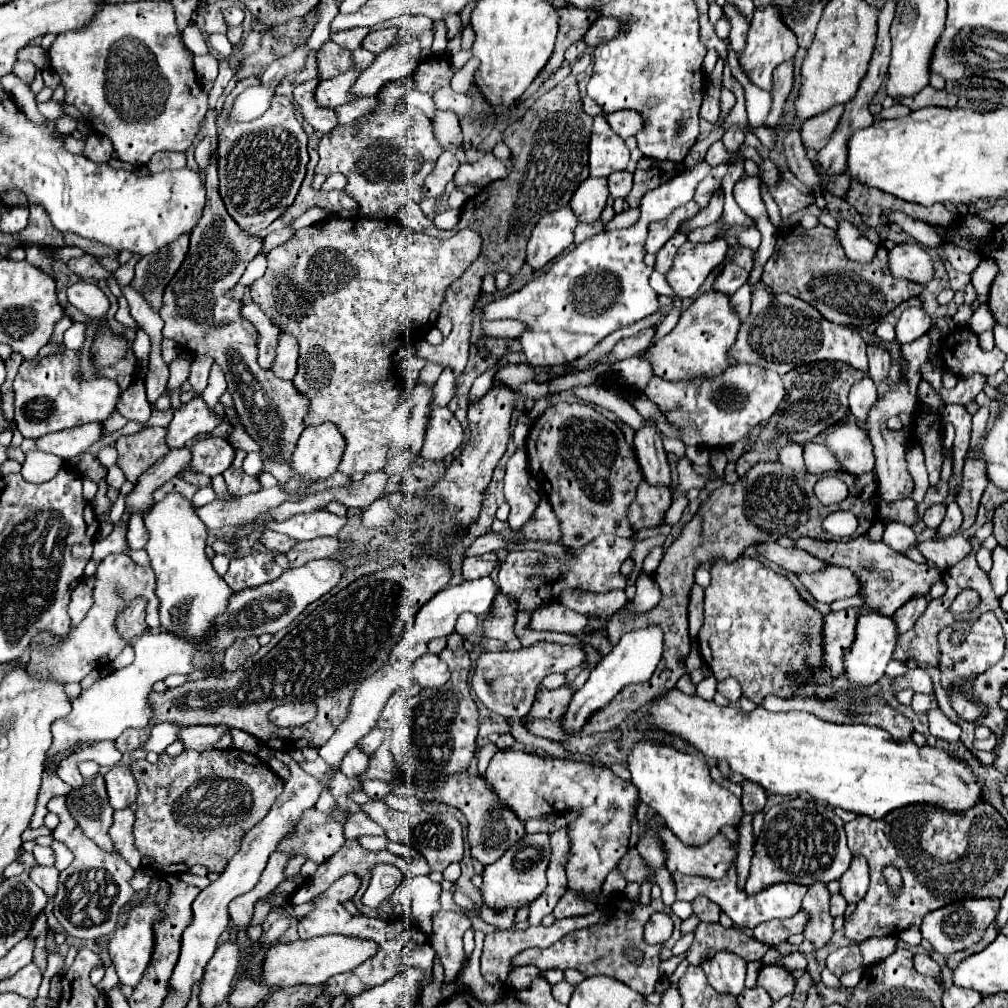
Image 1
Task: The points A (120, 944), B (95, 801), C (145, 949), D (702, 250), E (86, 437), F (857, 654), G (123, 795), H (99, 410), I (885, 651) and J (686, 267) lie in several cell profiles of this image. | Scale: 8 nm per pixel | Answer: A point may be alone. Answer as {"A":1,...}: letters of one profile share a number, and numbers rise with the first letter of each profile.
{"A":1,"B":2,"C":1,"D":3,"E":4,"F":5,"G":6,"H":7,"I":5,"J":3}

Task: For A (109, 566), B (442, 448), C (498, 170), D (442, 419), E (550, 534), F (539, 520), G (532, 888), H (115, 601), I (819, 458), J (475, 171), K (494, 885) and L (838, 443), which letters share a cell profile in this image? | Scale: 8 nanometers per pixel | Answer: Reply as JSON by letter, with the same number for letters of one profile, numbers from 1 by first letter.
{"A":1,"B":2,"C":3,"D":2,"E":4,"F":4,"G":5,"H":1,"I":6,"J":3,"K":5,"L":7}

